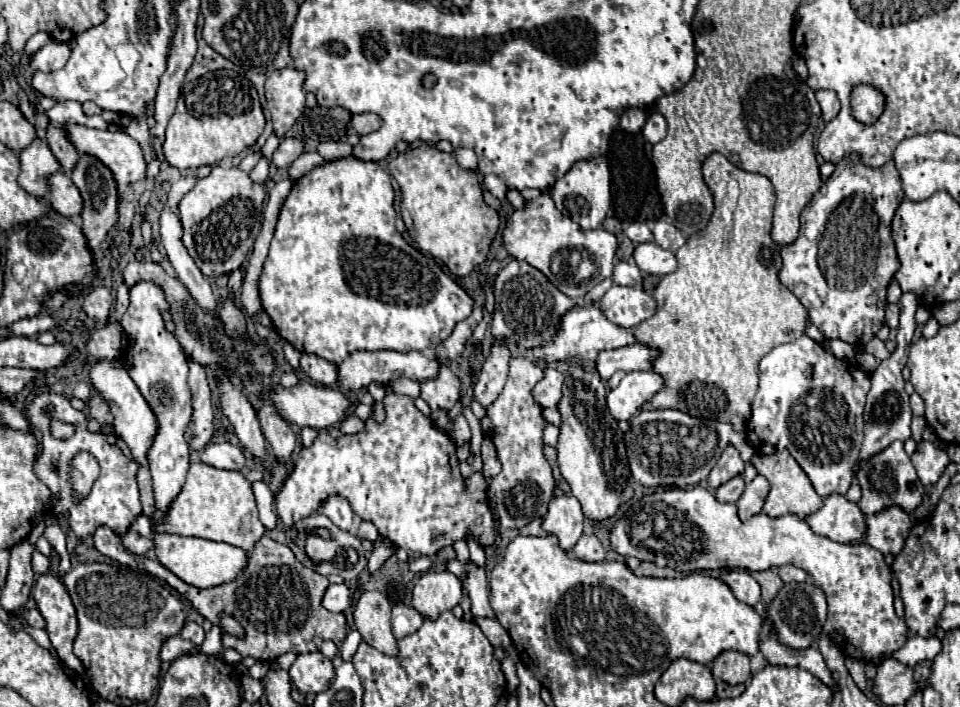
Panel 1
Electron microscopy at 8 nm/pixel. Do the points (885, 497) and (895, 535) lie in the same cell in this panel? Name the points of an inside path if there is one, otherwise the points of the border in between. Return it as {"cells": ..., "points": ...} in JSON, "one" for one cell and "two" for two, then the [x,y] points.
{"cells":"two","points":[[866,516],[878,514],[879,511],[886,510],[887,507],[892,506],[902,507],[905,511],[910,512]]}

